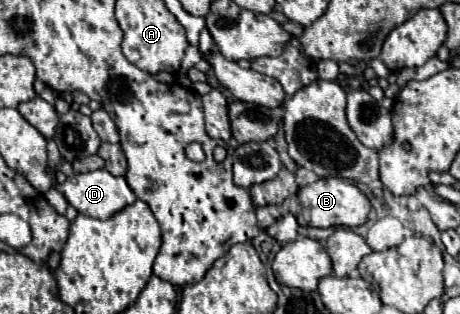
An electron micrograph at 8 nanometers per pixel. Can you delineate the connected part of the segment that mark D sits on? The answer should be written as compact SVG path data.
M106 169L76 173L58 185L58 191L82 215L96 219L108 219L136 201L126 179L114 177Z

